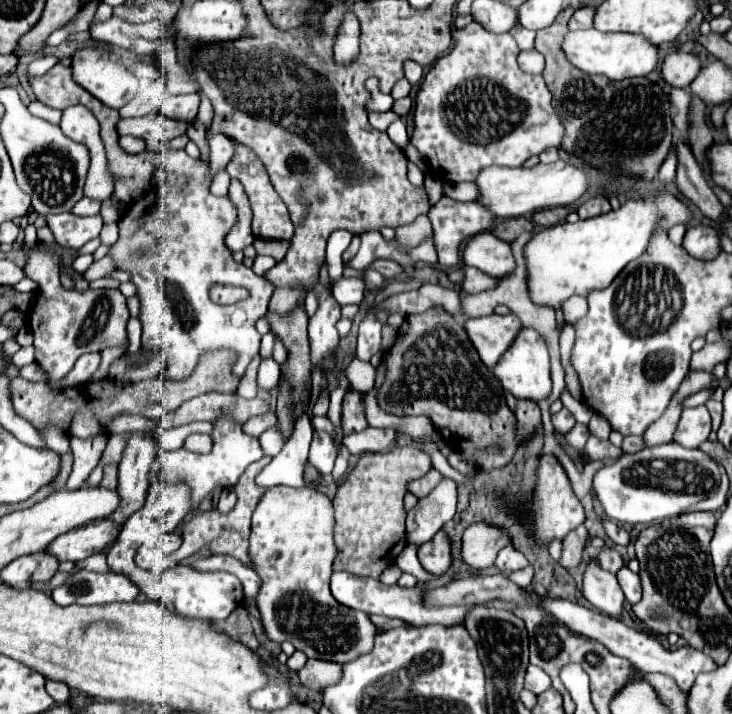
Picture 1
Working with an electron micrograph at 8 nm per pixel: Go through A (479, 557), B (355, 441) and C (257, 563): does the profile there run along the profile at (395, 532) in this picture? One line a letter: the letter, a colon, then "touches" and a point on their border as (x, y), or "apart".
A: apart
B: touches (375, 451)
C: touches (333, 535)

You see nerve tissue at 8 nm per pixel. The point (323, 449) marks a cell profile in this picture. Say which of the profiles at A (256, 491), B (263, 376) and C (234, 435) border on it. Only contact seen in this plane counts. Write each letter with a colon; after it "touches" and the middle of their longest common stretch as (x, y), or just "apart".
A: apart
B: apart
C: apart

